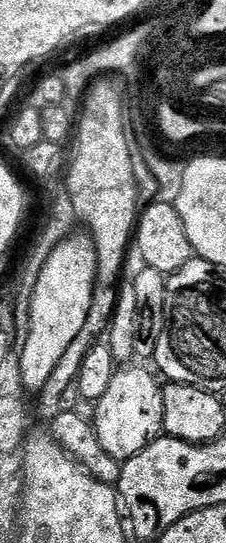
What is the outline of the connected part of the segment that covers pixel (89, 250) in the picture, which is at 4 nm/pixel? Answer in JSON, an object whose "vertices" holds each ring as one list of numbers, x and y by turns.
{"vertices":[[69,233,50,253,46,266,38,276,37,287,34,288,31,313,28,316,28,327,24,335,24,347,20,350,18,371,23,385,34,392,45,386,55,372,59,360,65,355,67,348,86,324,88,313,92,308,93,295,98,290,95,244,87,233]]}

